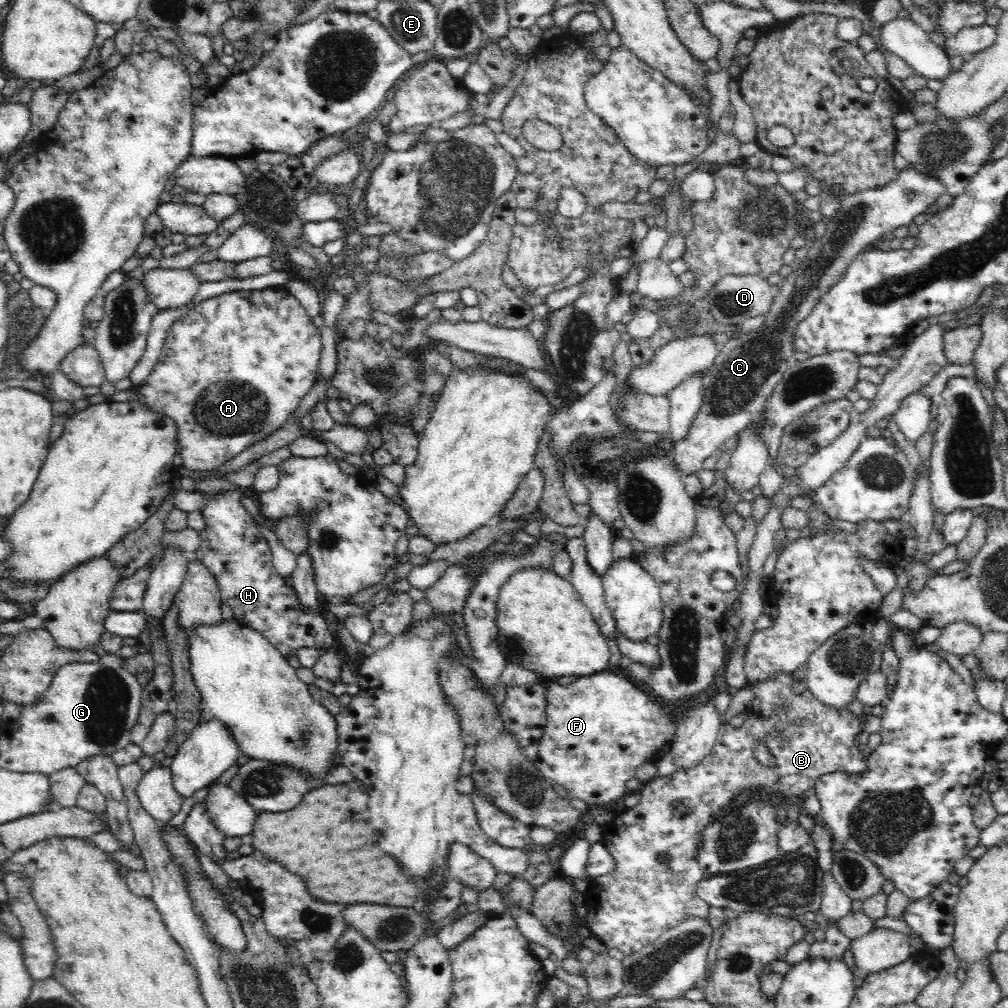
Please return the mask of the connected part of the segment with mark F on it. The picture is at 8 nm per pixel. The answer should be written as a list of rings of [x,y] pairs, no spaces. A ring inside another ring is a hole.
[[[609,670],[578,677],[568,685],[546,682],[547,725],[544,736],[536,744],[525,749],[531,764],[538,773],[552,784],[562,786],[572,799],[582,800],[588,807],[604,806],[619,802],[629,793],[626,781],[635,778],[636,770],[644,763],[654,763],[665,745],[670,745],[676,736],[677,725],[672,717],[653,702],[648,693],[628,678]]]

